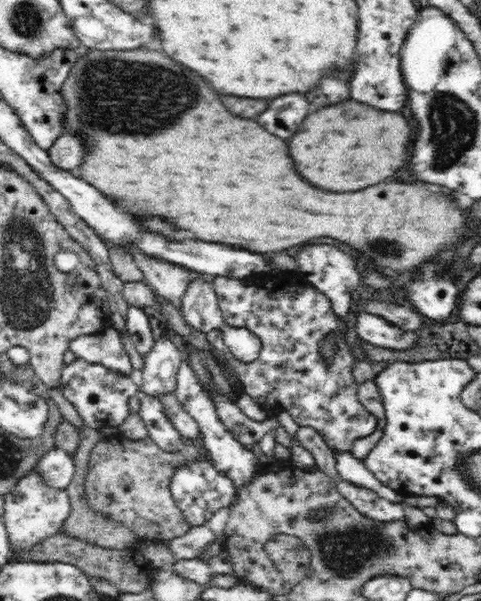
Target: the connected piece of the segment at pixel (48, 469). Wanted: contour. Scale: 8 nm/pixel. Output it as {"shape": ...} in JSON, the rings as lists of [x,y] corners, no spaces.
{"shape":[[[55,446],[36,461],[38,471],[51,488],[67,488],[75,476],[75,458],[65,449]]]}

